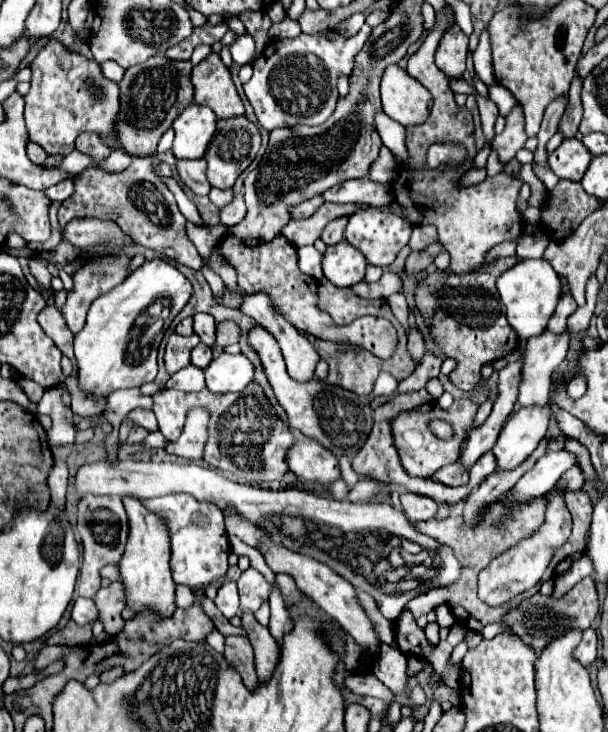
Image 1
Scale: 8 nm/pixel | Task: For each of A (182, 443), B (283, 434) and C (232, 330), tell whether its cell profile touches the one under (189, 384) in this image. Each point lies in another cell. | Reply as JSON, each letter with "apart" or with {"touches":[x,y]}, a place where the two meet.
{"A":"apart","B":{"touches":[183,391]},"C":"apart"}

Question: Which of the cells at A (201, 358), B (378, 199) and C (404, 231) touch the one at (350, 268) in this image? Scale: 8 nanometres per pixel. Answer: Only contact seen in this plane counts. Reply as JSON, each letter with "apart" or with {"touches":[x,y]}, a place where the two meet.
{"A":"apart","B":"apart","C":{"touches":[357,249]}}

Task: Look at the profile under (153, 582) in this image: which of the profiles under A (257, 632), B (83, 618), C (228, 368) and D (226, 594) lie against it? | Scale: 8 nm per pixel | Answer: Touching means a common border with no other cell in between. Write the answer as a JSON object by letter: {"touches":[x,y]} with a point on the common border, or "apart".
{"A":"apart","B":"apart","C":"apart","D":"apart"}

